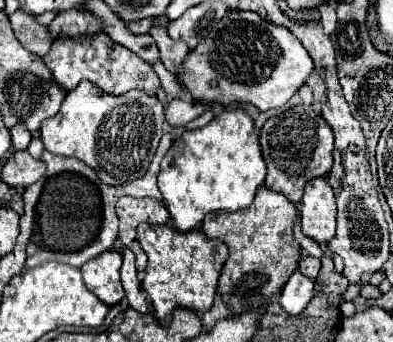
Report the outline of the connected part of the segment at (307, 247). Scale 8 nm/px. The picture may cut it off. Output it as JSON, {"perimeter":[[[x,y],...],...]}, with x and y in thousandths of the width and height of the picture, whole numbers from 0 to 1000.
{"perimeter":[[[758,626],[758,649],[748,658],[746,673],[753,705],[763,713],[763,722],[779,743],[812,757],[822,751],[824,734],[814,725],[814,716],[789,693],[771,684],[763,655],[763,626]]]}

